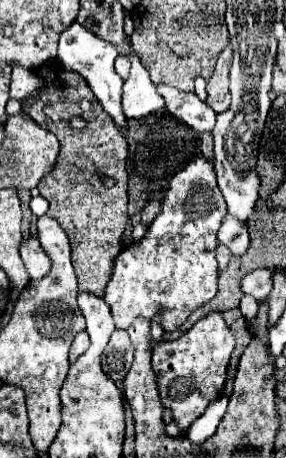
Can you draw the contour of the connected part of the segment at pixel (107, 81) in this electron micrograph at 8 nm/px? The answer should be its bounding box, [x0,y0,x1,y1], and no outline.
[57,23,127,131]

